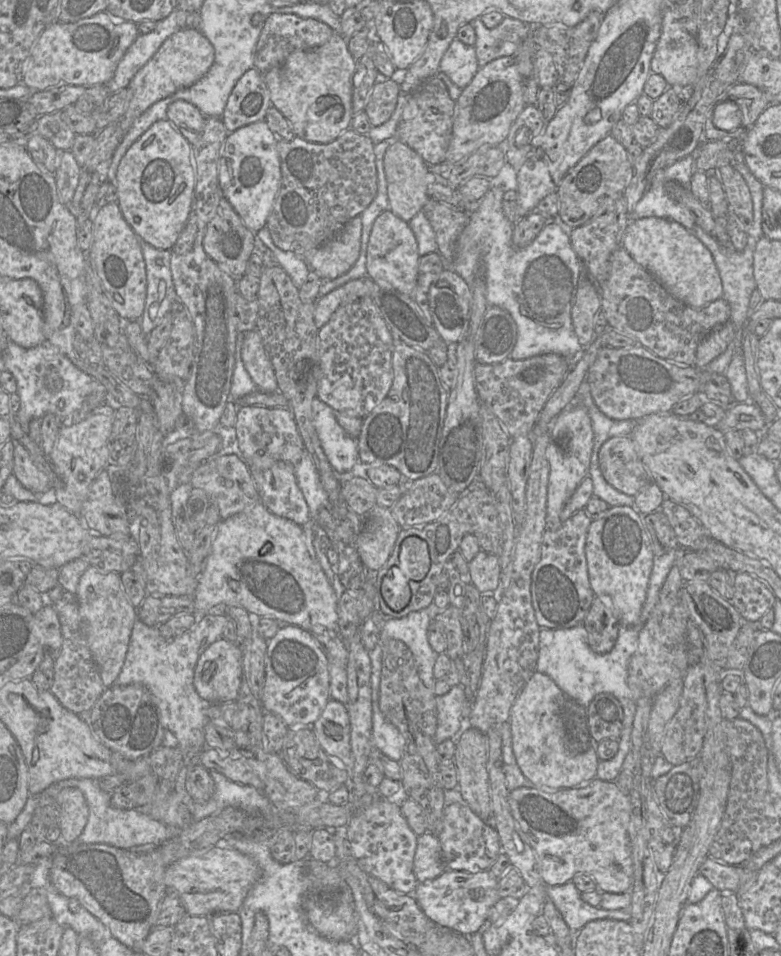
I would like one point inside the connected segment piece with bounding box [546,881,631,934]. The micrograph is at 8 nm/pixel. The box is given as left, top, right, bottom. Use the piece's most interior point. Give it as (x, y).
(576, 913)

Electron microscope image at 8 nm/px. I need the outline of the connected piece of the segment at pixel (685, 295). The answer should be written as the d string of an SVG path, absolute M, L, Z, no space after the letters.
M646 217L630 221L622 247L635 262L648 270L675 299L692 308L702 308L723 297L722 282L711 252L676 221Z

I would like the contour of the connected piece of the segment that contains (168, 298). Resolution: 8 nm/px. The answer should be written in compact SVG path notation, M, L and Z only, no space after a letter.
M139 239L146 269L146 299L139 324L148 336L160 324L164 315L170 312L177 294L173 284L170 259L171 251L157 249Z

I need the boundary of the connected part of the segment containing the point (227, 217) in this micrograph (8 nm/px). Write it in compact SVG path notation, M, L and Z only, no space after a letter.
M224 197L221 198L215 216L209 222L203 239L203 247L207 255L226 273L239 279L245 275L247 262L254 252L255 232L248 229L232 205Z

